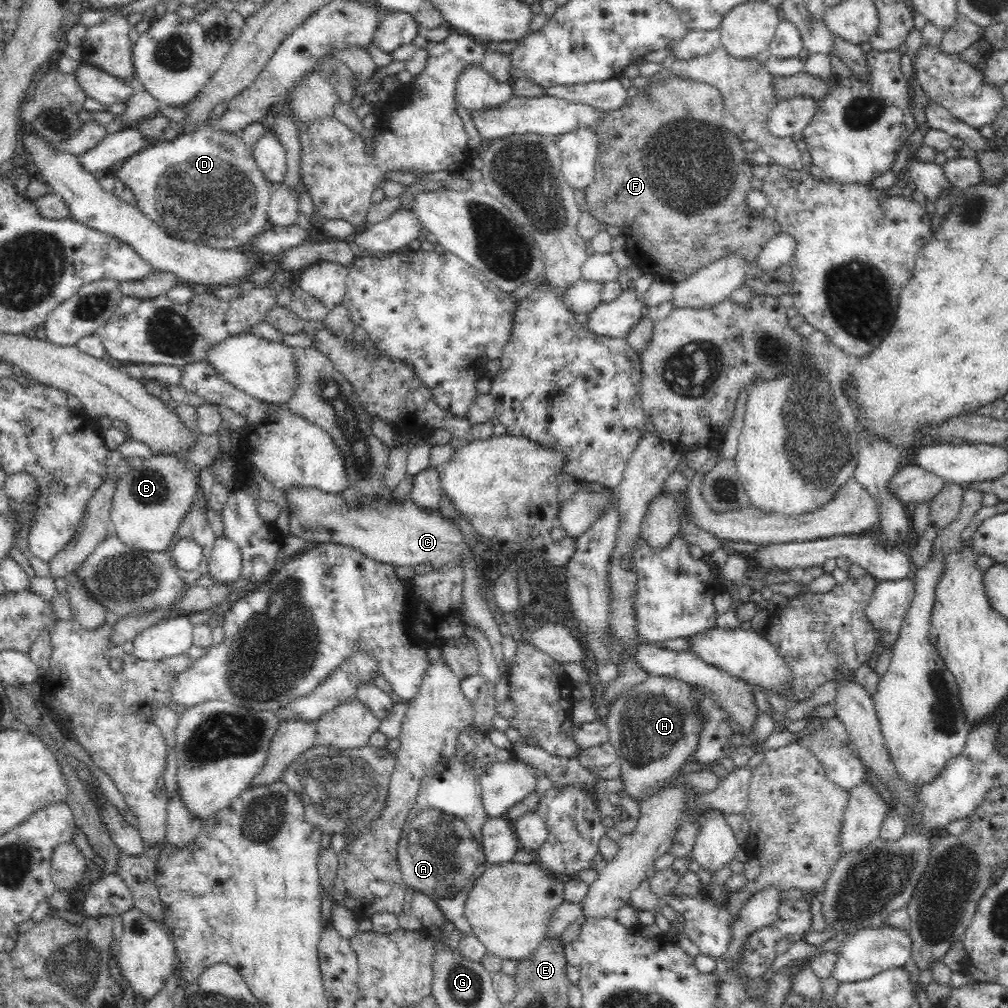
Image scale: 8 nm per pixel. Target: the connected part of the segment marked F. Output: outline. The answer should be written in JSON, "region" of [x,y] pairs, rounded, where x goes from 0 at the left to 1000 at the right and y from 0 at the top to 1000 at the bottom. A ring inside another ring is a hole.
{"region":[[[665,74],[656,82],[645,82],[639,87],[634,87],[630,96],[623,96],[616,108],[603,110],[598,113],[598,118],[592,123],[590,133],[593,135],[593,155],[590,159],[590,176],[588,182],[582,187],[580,195],[582,198],[583,210],[593,217],[595,221],[599,220],[603,224],[613,224],[617,228],[618,234],[623,234],[629,238],[627,246],[627,257],[637,270],[647,272],[666,279],[669,282],[681,278],[687,274],[693,266],[706,262],[712,256],[722,252],[733,252],[741,258],[741,275],[737,280],[738,284],[743,284],[750,293],[762,293],[772,295],[775,292],[785,292],[786,290],[786,271],[782,262],[776,263],[768,270],[758,270],[752,263],[751,258],[758,243],[776,230],[774,221],[771,217],[761,218],[759,212],[753,208],[746,208],[739,200],[740,193],[745,188],[744,181],[748,177],[746,173],[747,162],[745,153],[736,147],[736,139],[726,134],[717,125],[717,99],[714,90],[703,83],[685,79],[675,78]]]}

